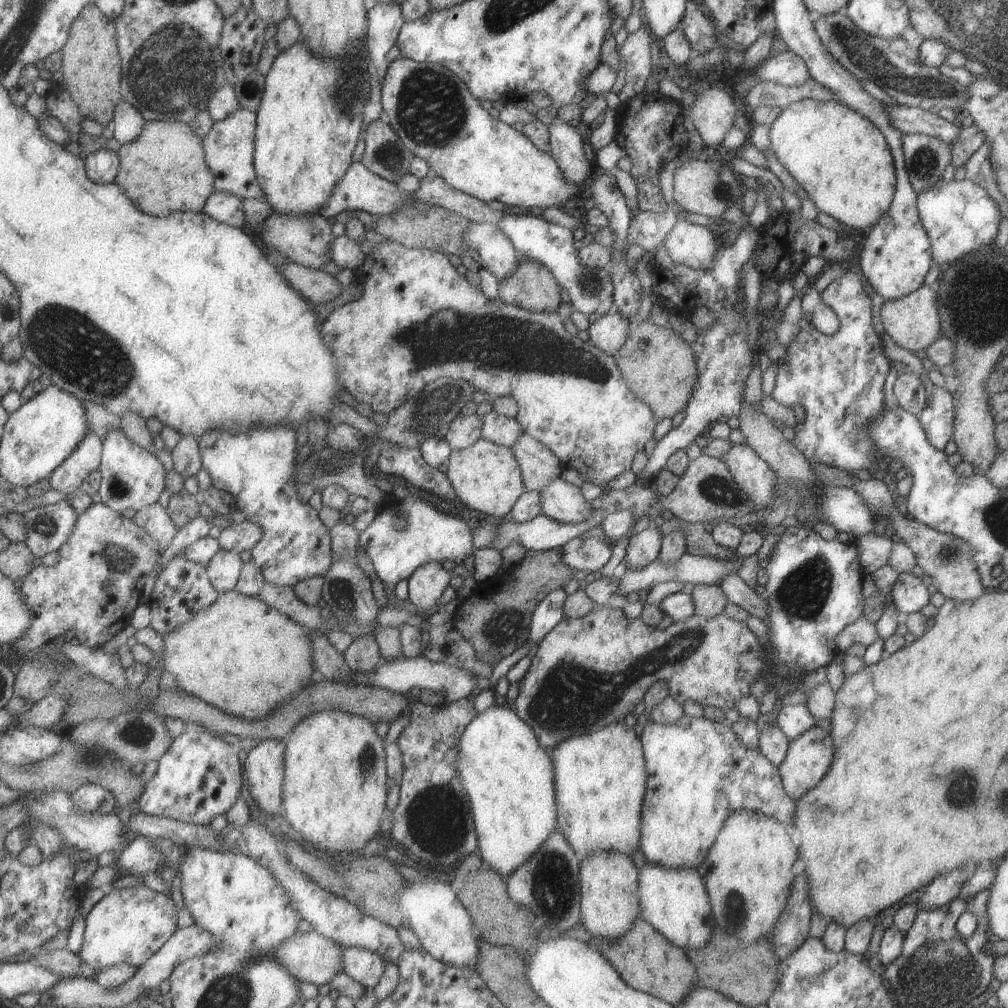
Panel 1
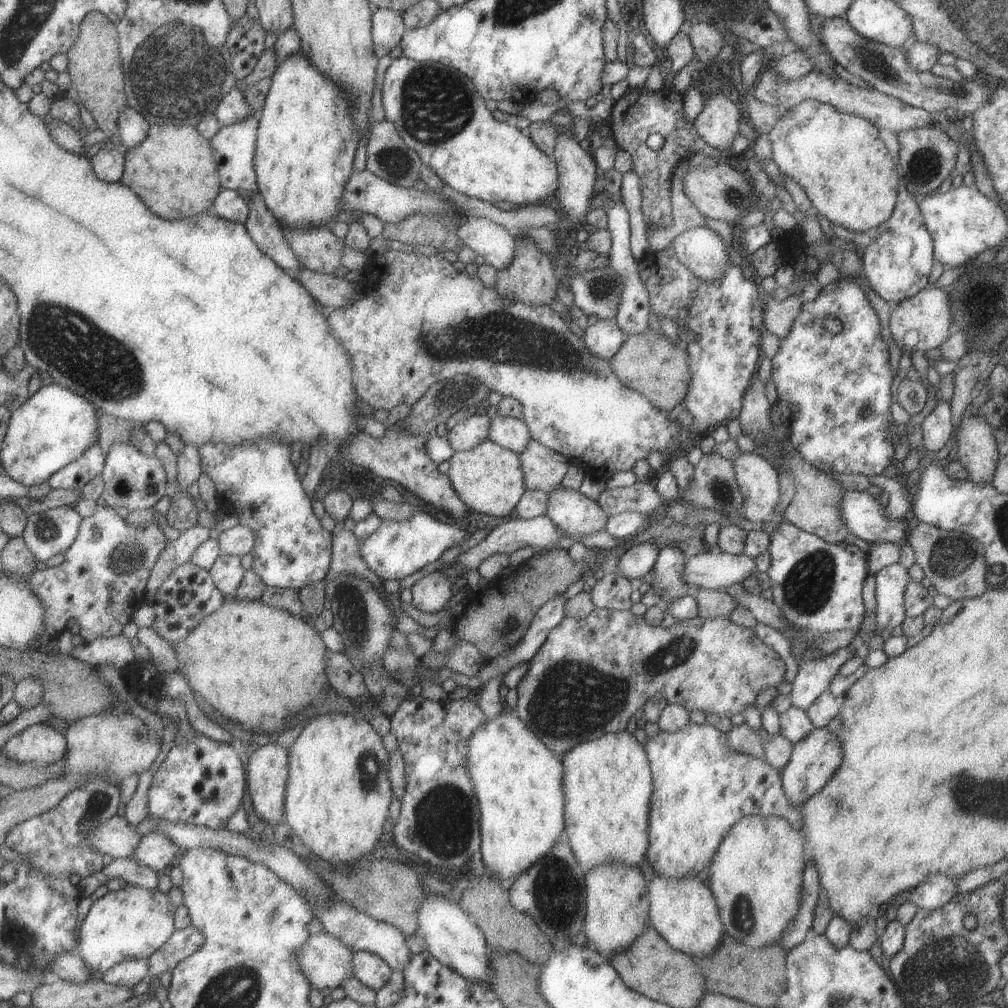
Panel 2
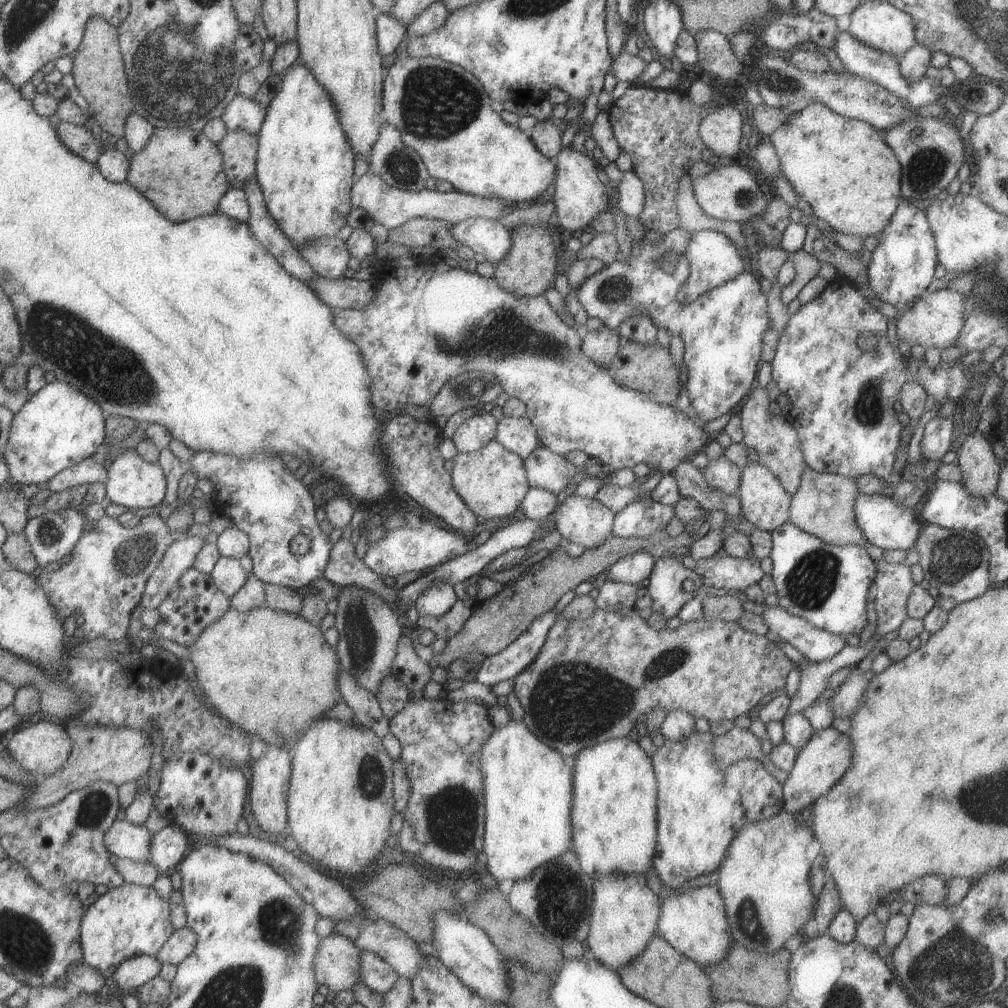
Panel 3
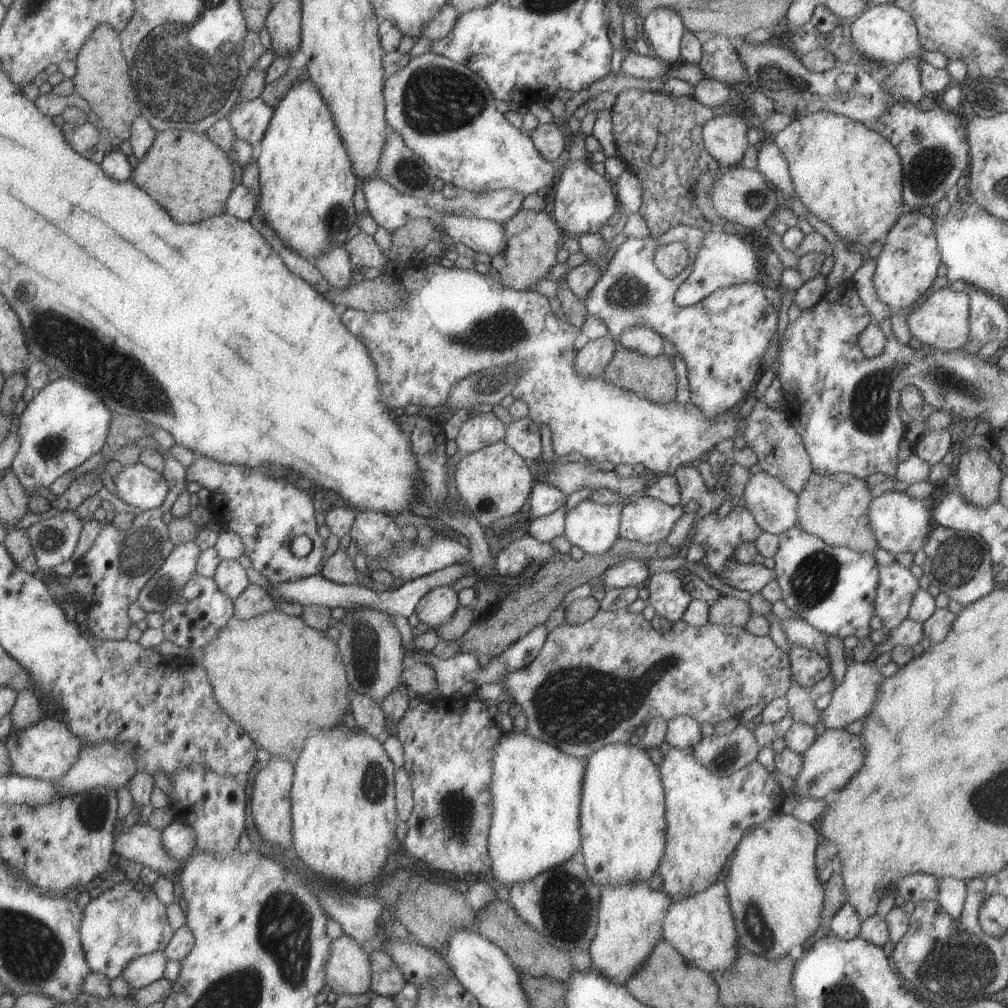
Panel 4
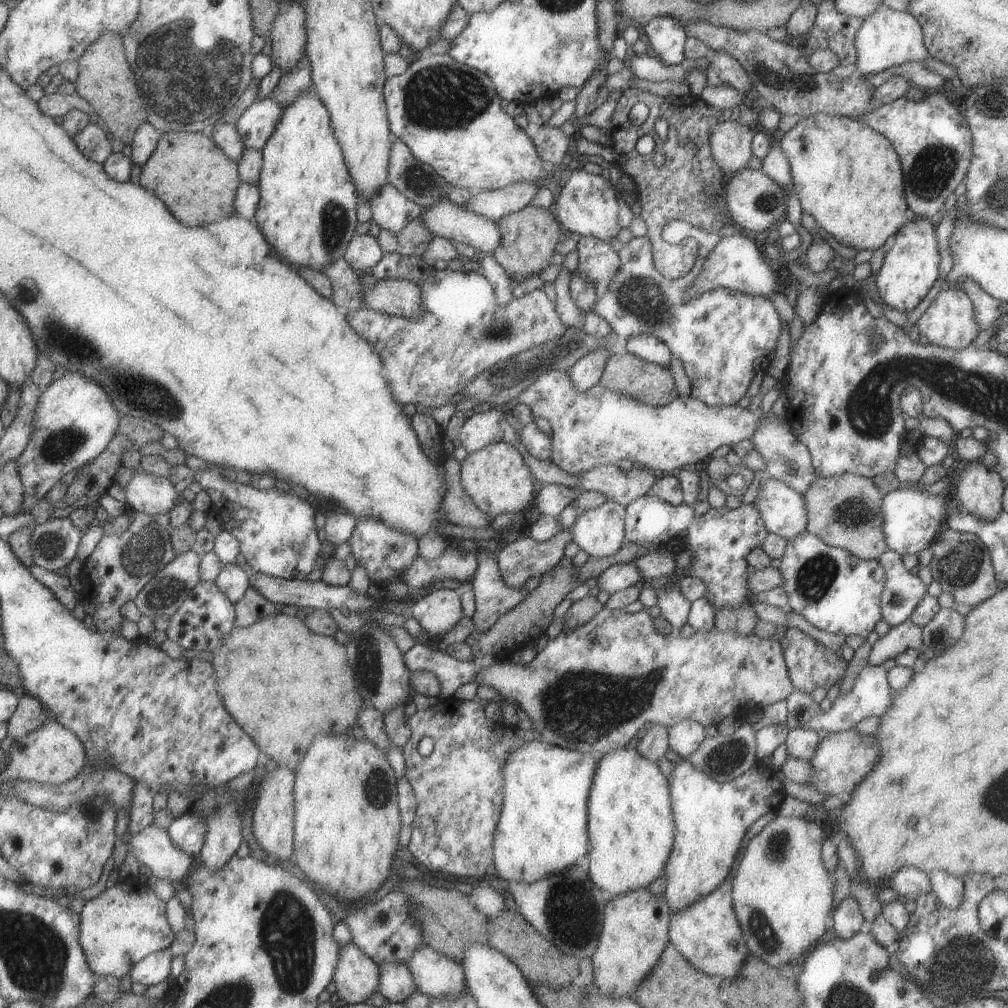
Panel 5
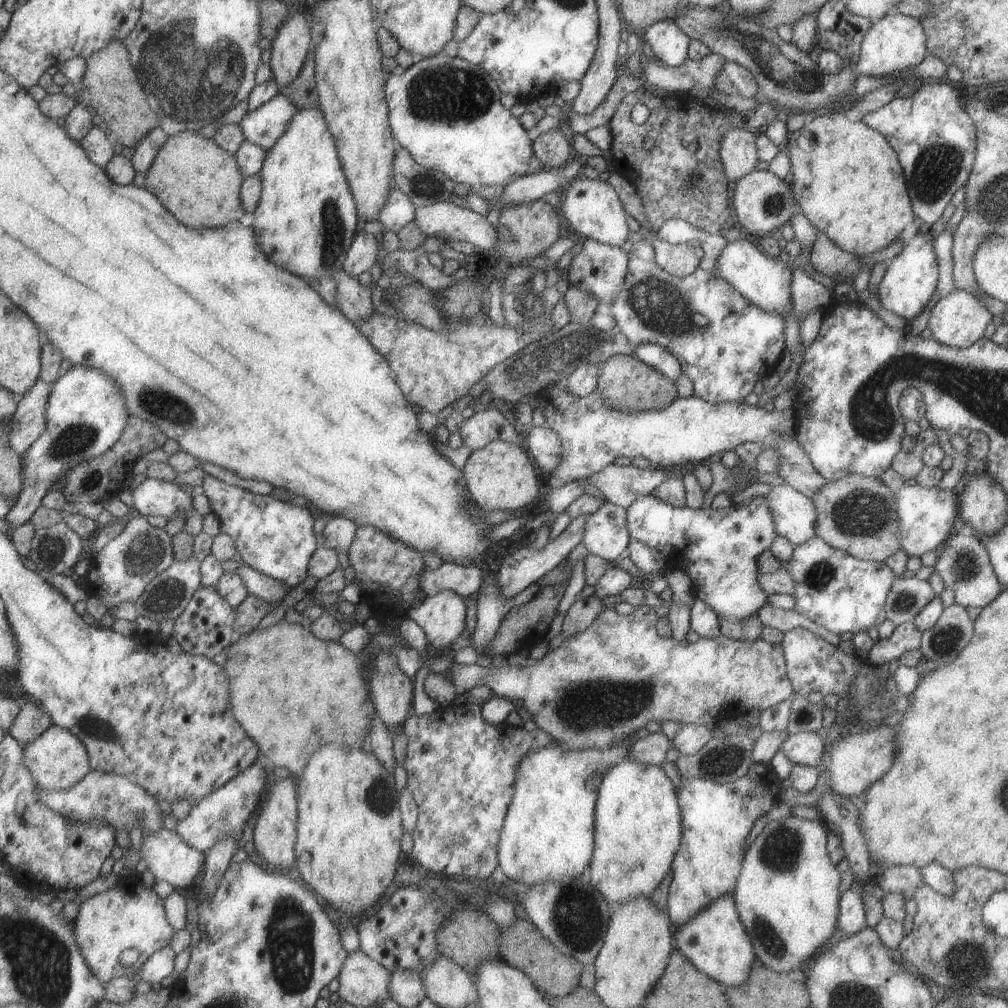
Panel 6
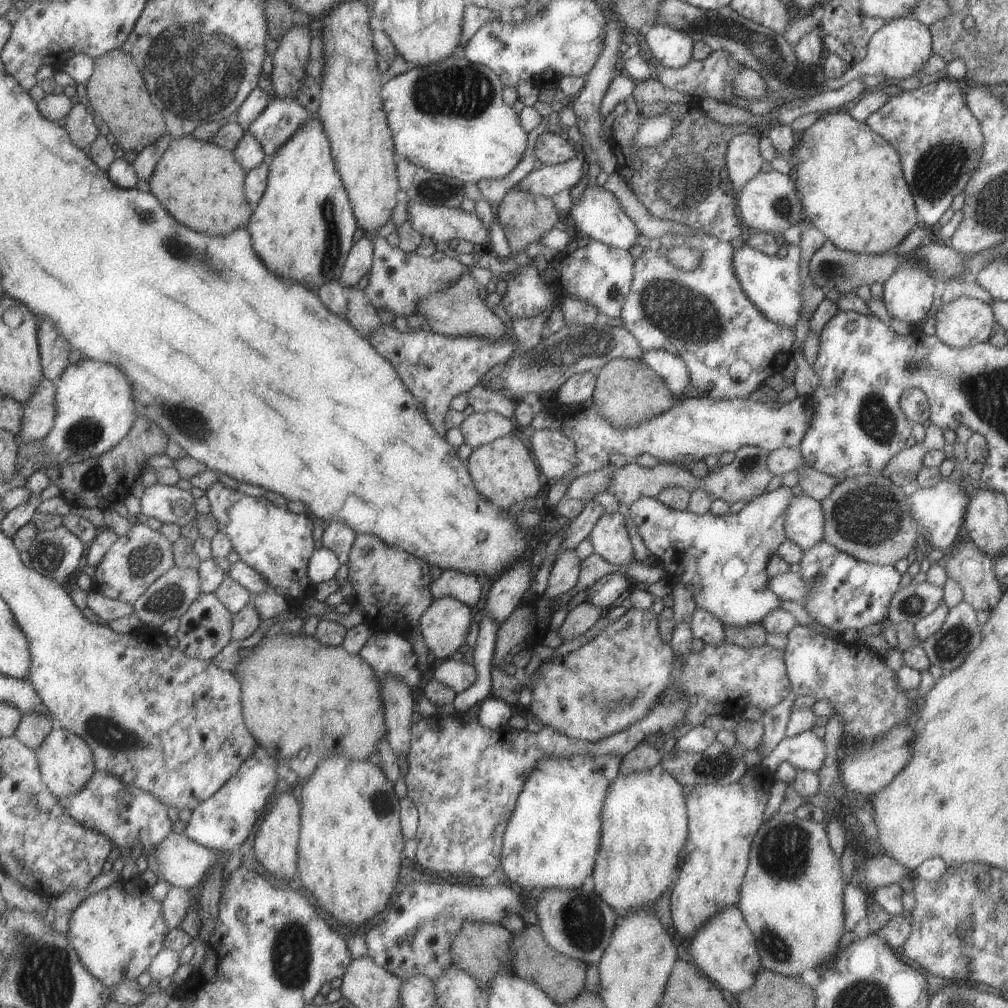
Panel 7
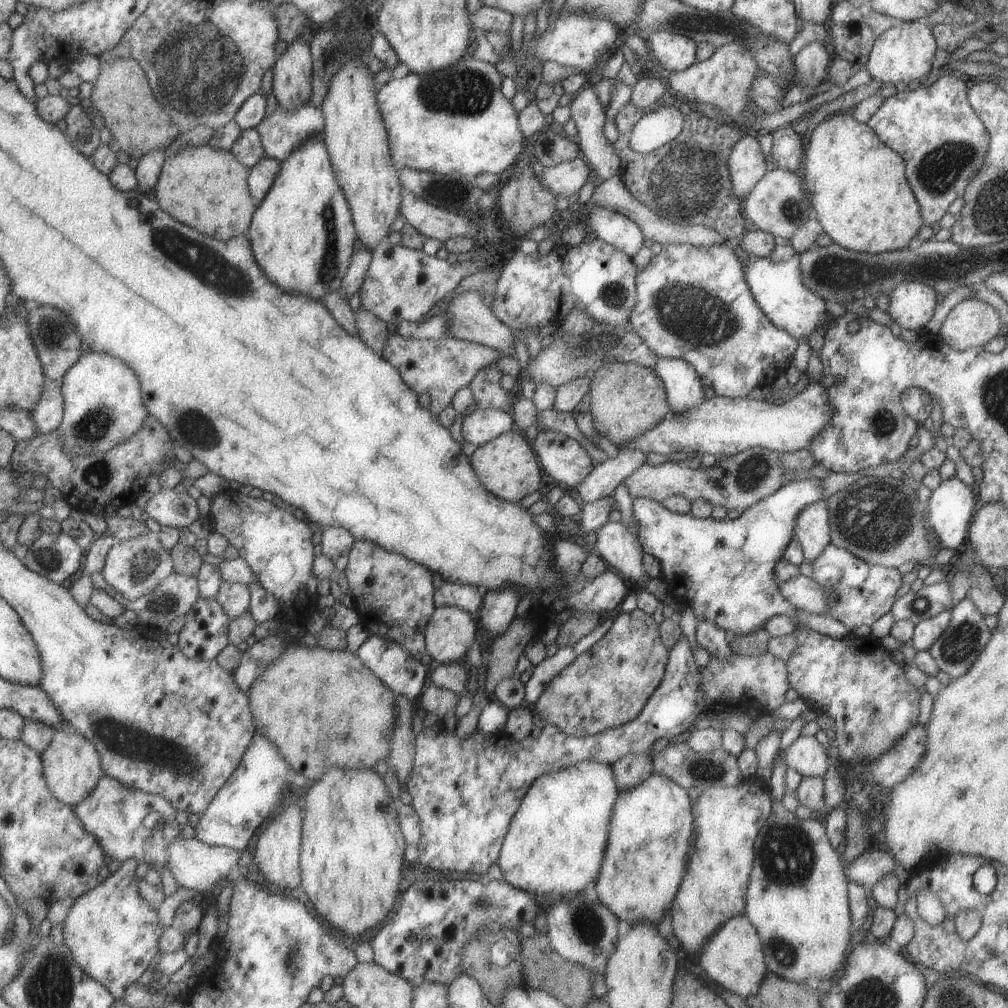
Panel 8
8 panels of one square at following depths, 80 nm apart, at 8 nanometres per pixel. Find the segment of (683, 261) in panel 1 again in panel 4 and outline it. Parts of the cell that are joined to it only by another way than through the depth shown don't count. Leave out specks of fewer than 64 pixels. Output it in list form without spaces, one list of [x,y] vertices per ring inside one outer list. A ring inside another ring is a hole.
[[[713,229],[704,234],[700,247],[695,253],[689,276],[675,291],[674,303],[678,307],[688,307],[718,288],[727,288],[741,283],[755,283],[762,287],[768,284],[763,272],[763,263],[759,261],[753,248],[736,232],[729,233]]]

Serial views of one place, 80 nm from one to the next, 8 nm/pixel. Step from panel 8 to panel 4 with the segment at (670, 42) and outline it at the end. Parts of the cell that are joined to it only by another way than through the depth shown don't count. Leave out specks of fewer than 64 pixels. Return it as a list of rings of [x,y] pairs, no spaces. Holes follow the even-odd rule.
[[[651,9],[644,18],[644,31],[653,52],[670,66],[680,64],[680,40],[684,33],[681,17],[671,9]]]

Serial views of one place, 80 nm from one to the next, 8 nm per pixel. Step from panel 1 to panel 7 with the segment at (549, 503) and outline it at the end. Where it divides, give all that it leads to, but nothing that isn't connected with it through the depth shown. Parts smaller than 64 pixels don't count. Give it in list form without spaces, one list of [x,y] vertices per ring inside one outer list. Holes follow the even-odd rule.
[[[617,510],[614,513],[603,513],[588,534],[592,551],[609,562],[623,567],[632,558],[632,544],[624,518]]]

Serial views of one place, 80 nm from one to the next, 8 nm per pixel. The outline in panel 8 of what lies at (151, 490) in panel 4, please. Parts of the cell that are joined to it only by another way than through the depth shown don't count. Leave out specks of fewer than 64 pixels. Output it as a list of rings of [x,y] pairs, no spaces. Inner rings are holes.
[[[179,488],[163,489],[148,499],[145,517],[151,517],[161,527],[183,529],[200,518],[196,500]]]

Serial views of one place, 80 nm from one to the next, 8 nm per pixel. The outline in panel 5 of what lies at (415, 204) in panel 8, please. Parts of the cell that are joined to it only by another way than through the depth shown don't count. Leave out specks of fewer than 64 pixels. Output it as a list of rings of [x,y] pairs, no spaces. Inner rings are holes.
[[[441,197],[431,206],[422,208],[422,214],[418,216],[426,229],[434,237],[443,237],[453,244],[462,242],[472,246],[477,256],[484,254],[493,254],[497,245],[505,238],[498,232],[497,224],[484,216],[466,211],[462,206],[456,205],[446,197]]]

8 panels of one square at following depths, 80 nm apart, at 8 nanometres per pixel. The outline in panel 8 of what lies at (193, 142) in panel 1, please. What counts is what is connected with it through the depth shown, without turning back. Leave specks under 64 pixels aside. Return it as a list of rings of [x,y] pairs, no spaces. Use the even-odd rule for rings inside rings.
[[[207,144],[184,147],[179,153],[164,157],[151,195],[159,208],[177,222],[183,222],[211,238],[229,240],[246,234],[256,207],[247,188],[247,177],[248,168],[230,150],[214,149]]]

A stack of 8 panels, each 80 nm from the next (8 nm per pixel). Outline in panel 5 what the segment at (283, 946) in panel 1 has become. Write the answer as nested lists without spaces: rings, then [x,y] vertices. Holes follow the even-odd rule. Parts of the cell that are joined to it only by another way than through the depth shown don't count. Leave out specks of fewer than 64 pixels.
[[[355,943],[340,946],[338,963],[332,982],[338,1003],[354,1005],[364,1003],[378,990],[379,965],[373,962]]]

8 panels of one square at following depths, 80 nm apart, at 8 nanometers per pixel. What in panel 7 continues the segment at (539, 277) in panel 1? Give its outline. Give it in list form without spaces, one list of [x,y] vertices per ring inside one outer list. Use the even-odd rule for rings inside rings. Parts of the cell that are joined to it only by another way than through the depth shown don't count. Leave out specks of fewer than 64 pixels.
[[[517,185],[506,190],[501,201],[494,207],[494,211],[512,256],[518,252],[524,252],[529,243],[539,241],[544,232],[554,226],[561,226],[557,222],[558,210],[555,209],[551,197],[532,195],[521,190]]]

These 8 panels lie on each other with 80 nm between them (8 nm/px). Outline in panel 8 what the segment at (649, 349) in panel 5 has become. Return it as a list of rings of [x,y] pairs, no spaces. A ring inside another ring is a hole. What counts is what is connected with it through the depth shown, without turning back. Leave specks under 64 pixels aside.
[[[657,357],[653,370],[664,384],[671,415],[684,413],[686,409],[701,404],[708,397],[691,362]]]

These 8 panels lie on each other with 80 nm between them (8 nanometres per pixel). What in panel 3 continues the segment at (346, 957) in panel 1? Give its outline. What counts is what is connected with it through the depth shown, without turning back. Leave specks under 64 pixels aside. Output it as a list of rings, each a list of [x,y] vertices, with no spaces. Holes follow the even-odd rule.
[[[371,951],[360,952],[360,980],[369,990],[386,993],[398,979],[398,974],[380,956]]]

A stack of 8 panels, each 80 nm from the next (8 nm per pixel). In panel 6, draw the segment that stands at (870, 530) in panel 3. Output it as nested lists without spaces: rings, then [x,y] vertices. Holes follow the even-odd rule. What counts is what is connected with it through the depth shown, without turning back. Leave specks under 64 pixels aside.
[[[917,483],[901,485],[896,490],[897,528],[900,534],[900,550],[907,556],[920,557],[924,552],[938,550],[951,535],[958,512],[958,498],[952,489],[922,487]]]

